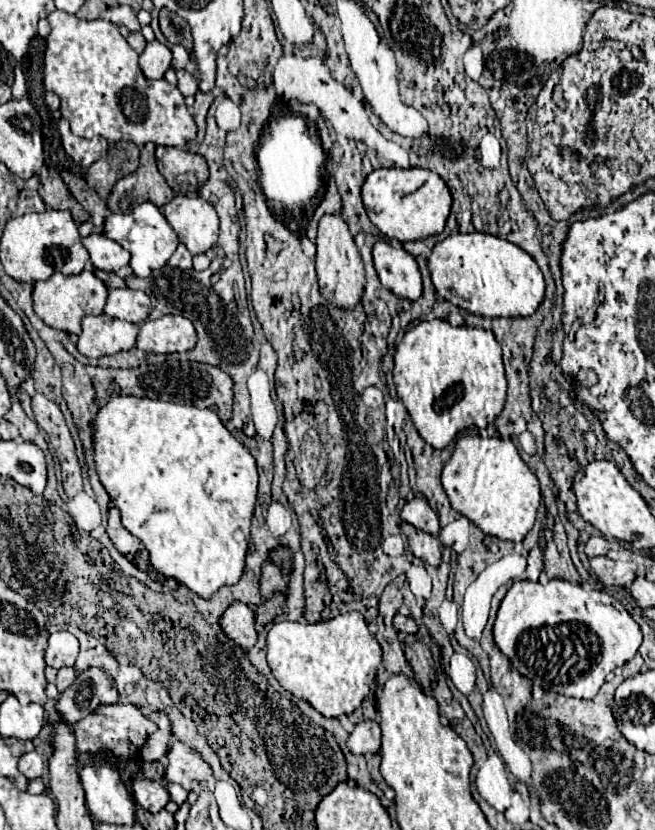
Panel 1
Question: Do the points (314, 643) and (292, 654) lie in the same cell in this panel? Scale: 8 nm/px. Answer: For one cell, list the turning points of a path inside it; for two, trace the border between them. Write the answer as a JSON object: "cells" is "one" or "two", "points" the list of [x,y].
{"cells":"one","points":[[302,648]]}

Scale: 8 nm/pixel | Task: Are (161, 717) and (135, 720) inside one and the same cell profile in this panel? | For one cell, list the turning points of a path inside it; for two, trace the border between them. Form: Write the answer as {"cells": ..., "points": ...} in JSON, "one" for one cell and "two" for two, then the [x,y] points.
{"cells":"two","points":[[139,758],[147,738],[158,730],[157,724],[148,717],[147,712]]}

